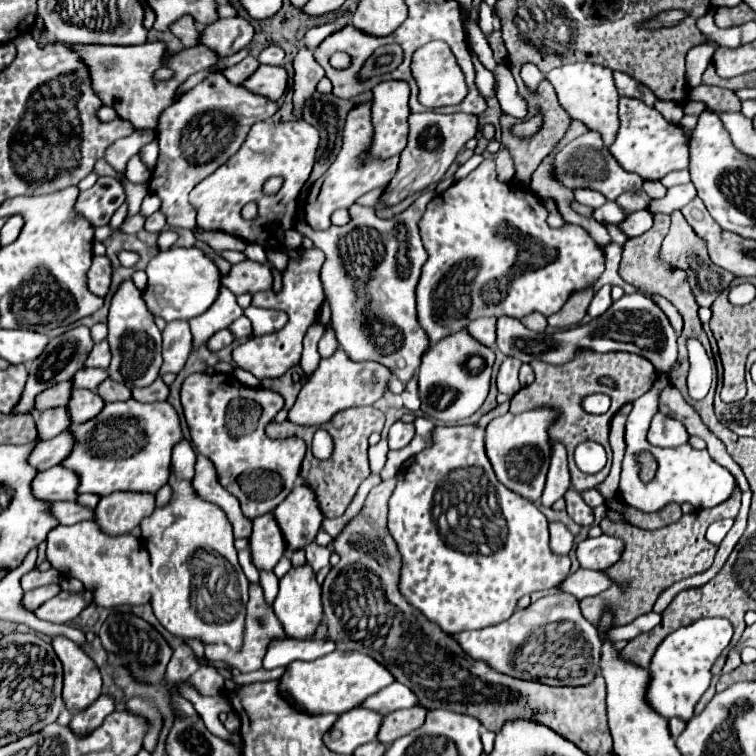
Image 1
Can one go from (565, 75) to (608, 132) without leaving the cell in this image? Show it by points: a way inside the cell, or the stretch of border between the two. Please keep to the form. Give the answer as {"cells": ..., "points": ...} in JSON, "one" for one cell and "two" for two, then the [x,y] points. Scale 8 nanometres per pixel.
{"cells":"one","points":[[607,121]]}

